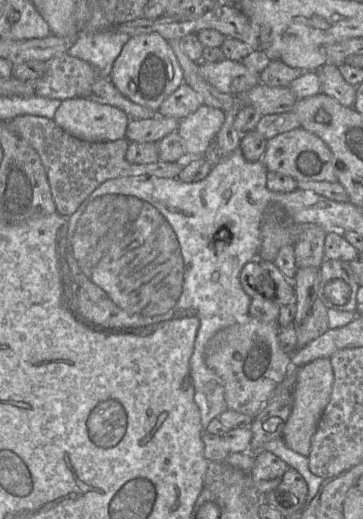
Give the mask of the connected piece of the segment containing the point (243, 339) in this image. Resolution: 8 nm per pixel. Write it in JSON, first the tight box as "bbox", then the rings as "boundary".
{"bbox":[205,316,291,418],"boundary":[[[252,316],[245,321],[235,323],[218,331],[205,346],[205,364],[223,381],[225,401],[228,410],[236,411],[255,418],[264,407],[277,385],[291,369],[290,355],[285,353],[279,344],[278,322],[263,322]]]}

